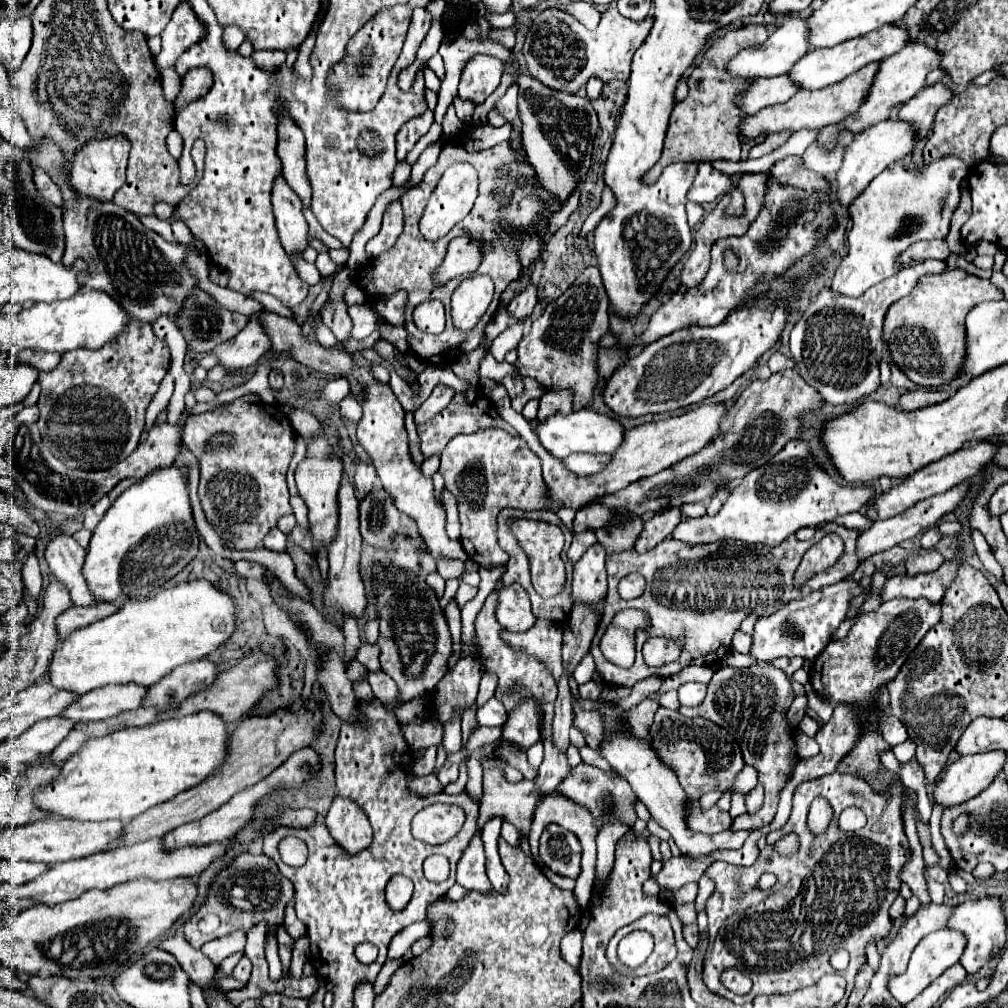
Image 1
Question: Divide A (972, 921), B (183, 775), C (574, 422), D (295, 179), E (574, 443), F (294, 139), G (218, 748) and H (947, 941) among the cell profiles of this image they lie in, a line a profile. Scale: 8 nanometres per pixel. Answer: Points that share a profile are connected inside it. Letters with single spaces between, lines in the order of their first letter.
A
B G
C E
D F
H

